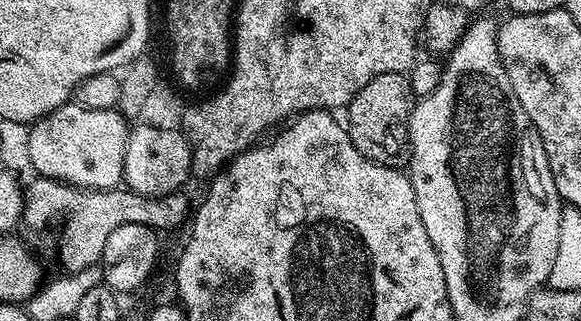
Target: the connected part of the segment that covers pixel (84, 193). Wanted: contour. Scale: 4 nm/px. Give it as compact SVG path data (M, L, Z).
M46 176L33 178L30 184L24 185L24 190L25 205L21 214L23 228L29 232L45 232L55 227L57 220L61 223L61 233L57 236L57 260L65 267L66 273L96 265L103 254L103 246L107 246L107 238L111 238L111 233L119 230L119 226L142 224L154 230L177 228L181 223L186 223L191 212L191 204L189 208L189 200L181 190L166 196L146 198L121 186L80 188Z

